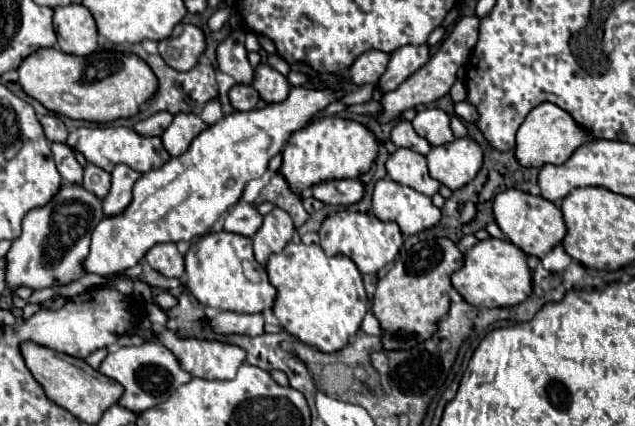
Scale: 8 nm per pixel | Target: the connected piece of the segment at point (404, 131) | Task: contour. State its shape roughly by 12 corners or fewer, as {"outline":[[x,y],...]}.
{"outline":[[397,122],[391,140],[423,156],[431,144],[413,132],[411,122]]}

